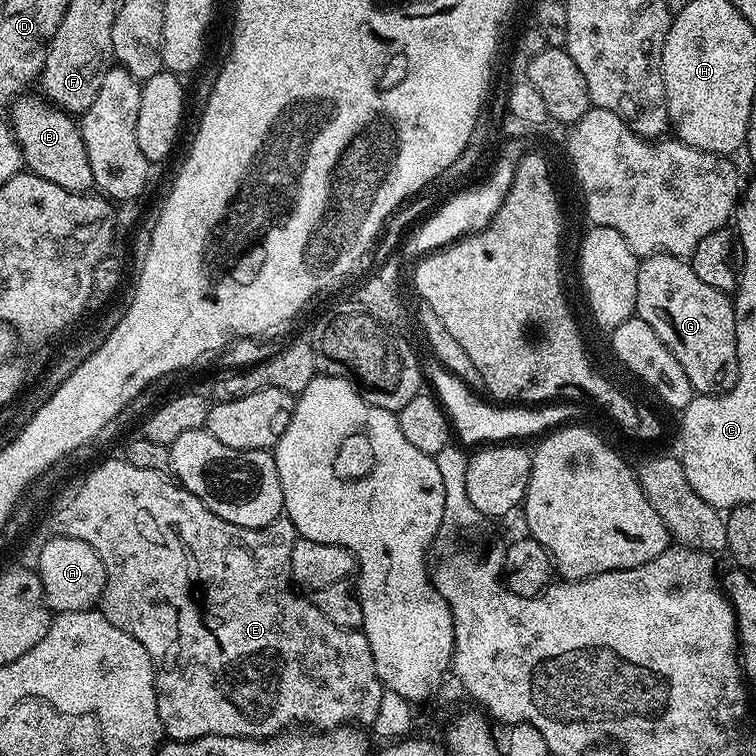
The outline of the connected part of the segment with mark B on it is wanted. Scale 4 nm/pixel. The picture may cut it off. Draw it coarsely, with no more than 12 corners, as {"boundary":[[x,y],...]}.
{"boundary":[[25,94],[10,105],[27,171],[93,187],[79,123]]}

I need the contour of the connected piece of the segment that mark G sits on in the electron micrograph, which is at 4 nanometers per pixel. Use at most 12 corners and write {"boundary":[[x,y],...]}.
{"boundary":[[645,256],[636,316],[693,393],[738,378],[736,306],[678,256]]}

